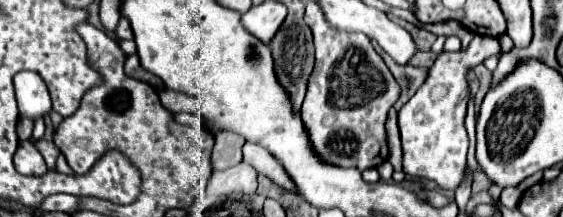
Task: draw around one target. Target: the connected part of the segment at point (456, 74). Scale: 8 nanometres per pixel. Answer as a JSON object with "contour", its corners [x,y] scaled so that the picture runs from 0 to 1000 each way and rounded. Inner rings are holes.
{"contour":[[[845,157],[828,230],[778,249],[753,387],[707,516],[714,700],[718,700],[714,765],[721,802],[771,829],[789,876],[810,876],[821,848],[831,783],[828,756],[831,618],[824,590],[824,544],[828,544],[828,479],[835,461],[835,396],[828,350],[842,304],[856,295],[863,267],[885,240],[888,240],[885,175]]]}

